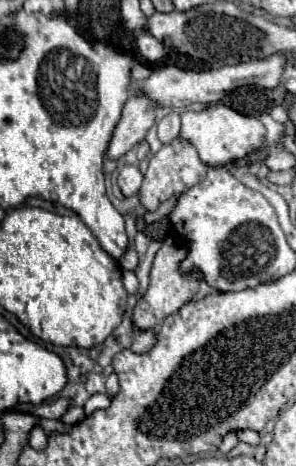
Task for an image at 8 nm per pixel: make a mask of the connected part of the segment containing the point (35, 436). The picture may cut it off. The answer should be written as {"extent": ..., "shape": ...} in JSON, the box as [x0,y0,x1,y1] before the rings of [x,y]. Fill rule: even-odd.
{"extent":[28,425,46,449],"shape":[[[40,425],[32,427],[32,431],[30,431],[30,435],[28,435],[28,445],[30,445],[32,449],[40,449],[40,447],[44,447],[44,443],[46,443],[46,433],[44,433],[44,429],[42,429]]]}

